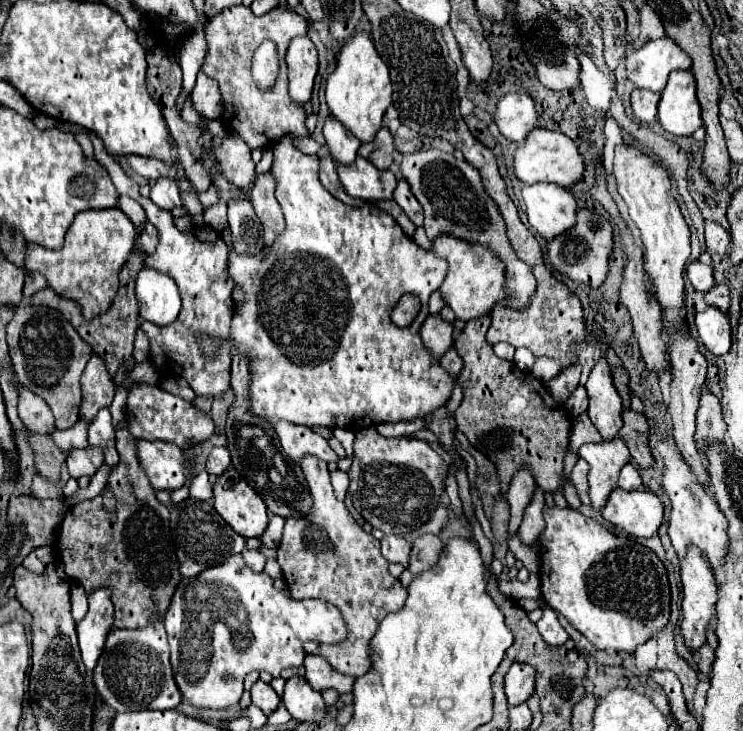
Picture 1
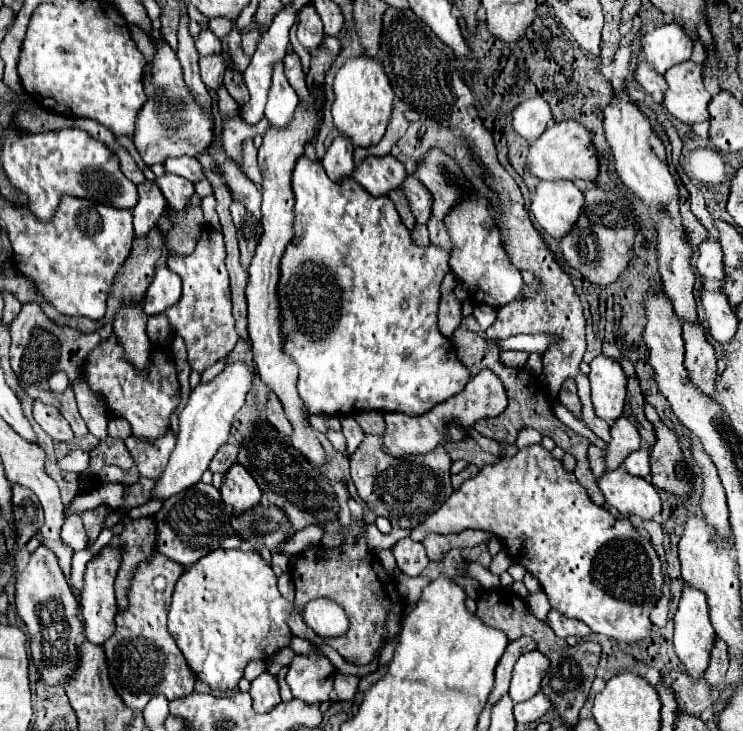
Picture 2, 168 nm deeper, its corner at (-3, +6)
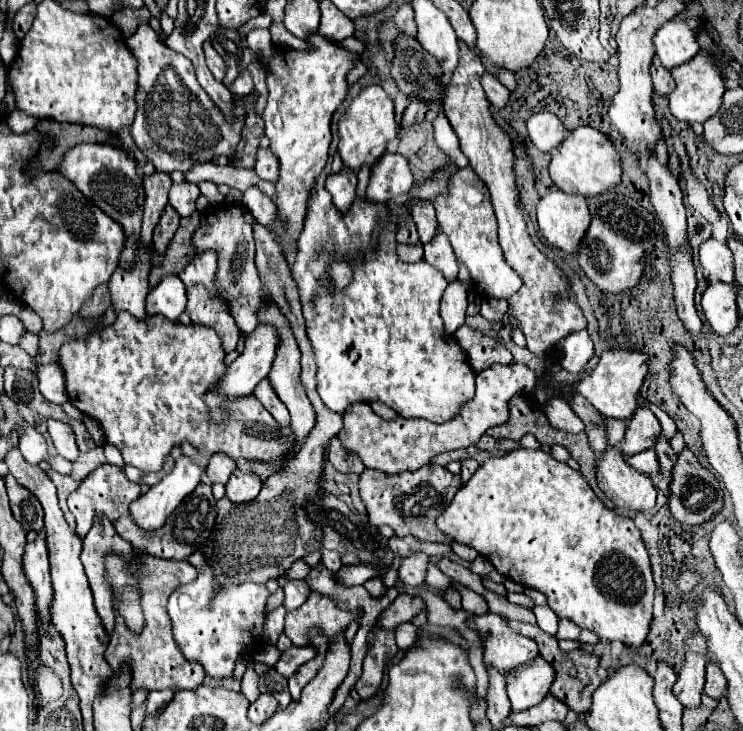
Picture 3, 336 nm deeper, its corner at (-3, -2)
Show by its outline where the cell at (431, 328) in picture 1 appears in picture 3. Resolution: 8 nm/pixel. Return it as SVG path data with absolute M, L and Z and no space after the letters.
M462 281L448 283L442 301L440 301L440 317L444 321L444 329L454 333L460 325L464 325L466 307L468 307L468 285Z

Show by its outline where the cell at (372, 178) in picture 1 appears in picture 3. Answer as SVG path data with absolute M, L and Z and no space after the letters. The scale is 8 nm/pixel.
M384 153L372 169L366 199L370 203L386 203L394 197L408 193L414 185L408 161L400 153Z

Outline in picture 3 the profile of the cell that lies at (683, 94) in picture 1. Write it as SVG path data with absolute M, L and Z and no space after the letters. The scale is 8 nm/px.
M700 51L688 63L672 69L672 77L676 81L676 89L668 95L668 99L670 99L670 111L676 119L686 121L686 123L696 123L696 121L704 123L720 109L726 87L724 87L722 63L716 59L716 55Z

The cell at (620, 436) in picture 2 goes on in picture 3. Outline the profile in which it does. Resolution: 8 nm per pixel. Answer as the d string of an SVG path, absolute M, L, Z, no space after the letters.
M638 407L634 417L628 421L626 437L620 445L620 449L624 451L624 455L636 455L640 451L646 451L646 449L654 447L660 431L662 431L662 427L660 427L660 421L656 419L656 415L648 407Z

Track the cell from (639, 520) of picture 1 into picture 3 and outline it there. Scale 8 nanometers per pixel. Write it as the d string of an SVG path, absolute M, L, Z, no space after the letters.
M606 449L596 463L598 487L620 511L650 511L656 503L656 487L650 477L636 471L616 449Z

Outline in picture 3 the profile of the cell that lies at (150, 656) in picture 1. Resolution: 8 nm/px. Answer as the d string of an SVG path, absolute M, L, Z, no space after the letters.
M146 557L142 571L138 571L140 577L140 603L146 617L146 627L142 635L132 635L130 629L124 625L124 621L118 617L116 627L110 635L110 645L106 649L106 661L114 671L128 661L132 665L132 689L166 689L176 685L178 689L196 689L204 681L204 667L200 663L192 663L190 659L184 659L182 651L178 649L174 635L172 635L172 621L166 611L166 601L170 593L186 583L192 583L196 579L198 569L192 567L188 561L174 561L174 559L160 559L160 557Z

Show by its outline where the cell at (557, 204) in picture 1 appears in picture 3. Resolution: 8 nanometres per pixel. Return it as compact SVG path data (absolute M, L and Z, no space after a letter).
M556 189L538 201L536 217L538 229L550 245L576 255L590 223L588 203L582 195L568 195Z

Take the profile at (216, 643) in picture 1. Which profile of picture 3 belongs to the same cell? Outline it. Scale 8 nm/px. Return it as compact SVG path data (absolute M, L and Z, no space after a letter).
M200 569L196 581L178 587L168 599L168 613L180 651L188 659L200 661L210 677L232 675L238 655L262 635L268 597L268 589L258 583L226 585L214 593L212 569Z

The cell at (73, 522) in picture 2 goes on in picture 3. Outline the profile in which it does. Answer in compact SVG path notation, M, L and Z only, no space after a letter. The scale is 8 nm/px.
M100 465L94 469L82 483L80 487L68 495L68 509L76 517L76 533L78 537L84 537L88 529L92 527L92 517L94 513L104 513L110 521L118 519L120 515L128 513L128 505L140 497L140 485L132 483L126 479L124 471L120 471L114 465Z

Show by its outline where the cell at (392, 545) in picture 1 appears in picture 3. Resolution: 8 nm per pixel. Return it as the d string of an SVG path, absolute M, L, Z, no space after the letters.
M414 553L412 557L402 561L402 565L398 569L398 577L404 581L404 585L418 587L426 579L426 567L428 567L428 555Z

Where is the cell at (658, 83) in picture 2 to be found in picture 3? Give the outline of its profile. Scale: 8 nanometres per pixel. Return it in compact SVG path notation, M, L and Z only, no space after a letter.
M654 59L652 67L650 67L650 75L652 75L654 91L660 95L670 95L670 91L674 89L674 79L672 79L670 71L660 63L660 59Z

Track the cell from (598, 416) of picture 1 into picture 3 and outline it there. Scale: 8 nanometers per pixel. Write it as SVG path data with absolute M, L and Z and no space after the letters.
M608 349L602 353L594 371L580 383L568 387L561 398L567 399L568 393L575 389L577 393L584 395L602 415L612 419L630 419L638 409L640 387L646 375L648 375L648 355L636 349Z

